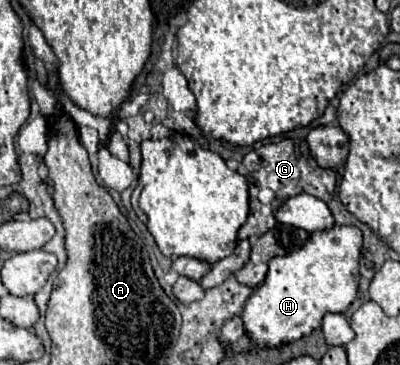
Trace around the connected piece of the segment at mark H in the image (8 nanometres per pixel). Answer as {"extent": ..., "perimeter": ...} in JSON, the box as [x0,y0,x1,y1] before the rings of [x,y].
{"extent":[241,226,363,348],"perimeter":[[[333,226],[331,230],[311,234],[299,252],[273,258],[263,284],[253,288],[241,312],[245,334],[253,346],[275,348],[295,342],[321,328],[321,320],[327,312],[347,310],[357,296],[361,250],[363,238],[359,228]]]}

